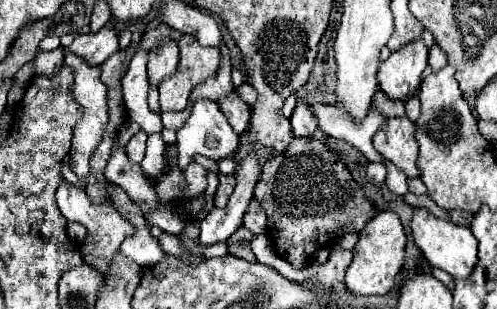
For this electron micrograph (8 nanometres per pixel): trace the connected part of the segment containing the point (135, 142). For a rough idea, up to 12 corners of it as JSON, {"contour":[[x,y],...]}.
{"contour":[[144,130],[130,138],[126,154],[132,162],[140,162],[146,152]]}

